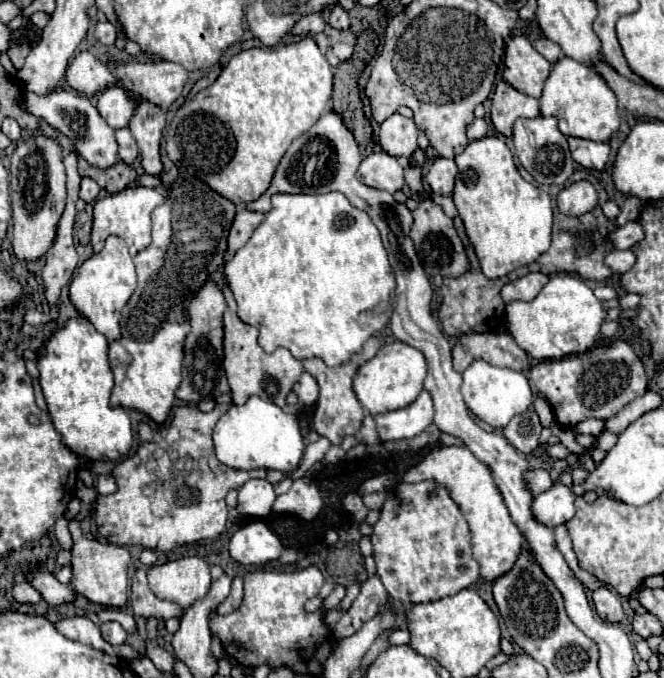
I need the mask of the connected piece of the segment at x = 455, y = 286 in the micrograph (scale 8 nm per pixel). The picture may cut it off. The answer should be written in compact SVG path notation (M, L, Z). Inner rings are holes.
M459 216L453 219L457 233L466 249L467 257L469 257L469 271L465 271L461 277L445 277L443 279L443 303L439 309L439 321L441 327L447 335L451 337L459 337L463 333L487 333L487 331L497 331L503 321L505 321L505 303L499 295L499 291L503 289L503 285L511 279L511 275L503 277L503 279L487 279L479 267L479 261L475 257L475 251L465 234L463 222Z

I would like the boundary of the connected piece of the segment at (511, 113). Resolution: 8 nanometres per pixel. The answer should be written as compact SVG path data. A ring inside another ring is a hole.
M505 81L497 83L491 99L491 123L499 135L511 137L515 119L537 115L539 115L539 101L535 97L515 91Z

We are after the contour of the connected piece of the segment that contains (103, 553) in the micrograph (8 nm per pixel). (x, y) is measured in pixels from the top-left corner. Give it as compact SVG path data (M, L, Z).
M69 523L69 531L73 535L73 549L71 549L73 589L93 603L99 603L105 607L123 607L127 603L127 587L129 587L129 577L127 577L127 567L131 559L129 551L119 545L103 545L99 541L89 541L81 533L79 523Z

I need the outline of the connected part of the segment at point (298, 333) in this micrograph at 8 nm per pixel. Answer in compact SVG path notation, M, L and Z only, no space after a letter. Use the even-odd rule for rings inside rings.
M337 191L325 195L279 193L271 197L271 203L273 209L251 239L223 265L223 281L239 305L237 315L247 325L259 329L259 345L265 353L285 347L299 361L319 357L329 367L343 365L361 353L363 343L381 331L391 317L395 277L379 231L365 211L355 209Z

